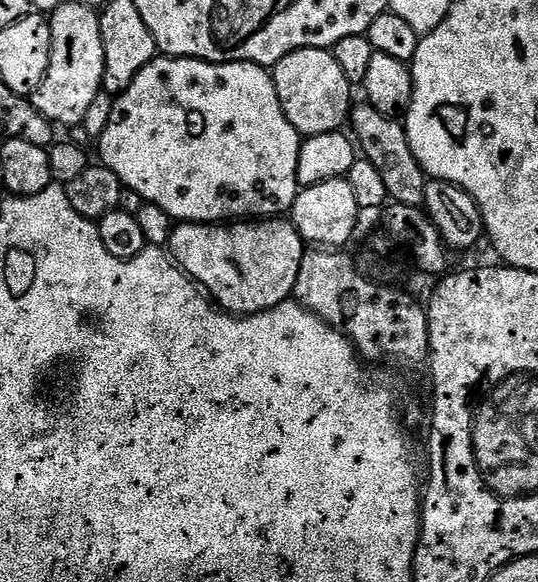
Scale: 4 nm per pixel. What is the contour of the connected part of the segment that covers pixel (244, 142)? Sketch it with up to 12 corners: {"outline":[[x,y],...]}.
{"outline":[[155,57],[101,165],[179,223],[285,215],[303,139],[251,62]]}

